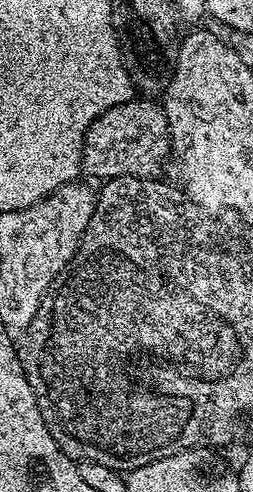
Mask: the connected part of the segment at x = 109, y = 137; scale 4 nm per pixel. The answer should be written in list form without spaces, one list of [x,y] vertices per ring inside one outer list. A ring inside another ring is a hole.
[[[133,97],[128,103],[102,111],[87,127],[83,138],[83,166],[98,181],[117,177],[153,179],[162,176],[163,162],[171,155],[167,112],[154,98]]]

